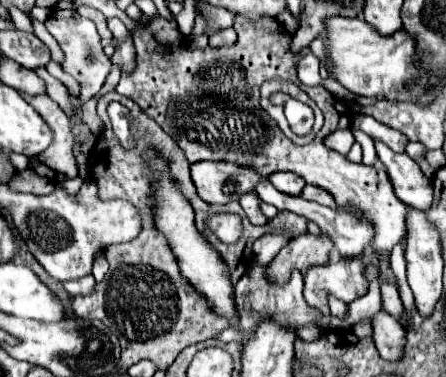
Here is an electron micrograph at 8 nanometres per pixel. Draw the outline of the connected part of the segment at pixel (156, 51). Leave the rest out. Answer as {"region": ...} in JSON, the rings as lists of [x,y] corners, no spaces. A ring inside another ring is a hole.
{"region":[[[161,16],[145,18],[145,22],[139,22],[139,28],[133,34],[133,43],[137,48],[137,68],[135,72],[121,76],[117,92],[137,102],[179,144],[179,148],[183,148],[191,164],[201,160],[233,162],[255,168],[255,172],[259,172],[263,178],[277,170],[289,170],[305,178],[307,184],[315,184],[331,192],[337,206],[349,206],[357,216],[373,224],[375,236],[371,248],[379,254],[383,282],[397,286],[389,266],[389,256],[395,244],[405,246],[407,206],[395,196],[385,170],[353,164],[343,154],[323,148],[325,136],[339,128],[341,118],[347,118],[343,124],[349,124],[349,108],[323,86],[305,86],[299,82],[299,56],[287,50],[291,34],[287,32],[285,38],[283,24],[273,18],[249,22],[247,18],[237,16],[233,28],[239,36],[237,44],[215,50],[207,46],[203,50],[191,52],[183,44],[163,44],[181,42],[177,22],[167,22]],[[273,78],[297,84],[303,92],[309,92],[317,106],[325,106],[325,124],[311,144],[297,146],[281,132],[277,124],[269,124],[269,116],[259,104],[259,88],[265,80]]]}

